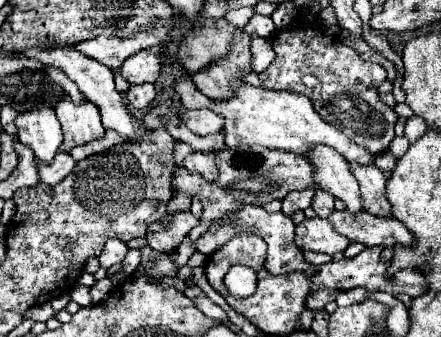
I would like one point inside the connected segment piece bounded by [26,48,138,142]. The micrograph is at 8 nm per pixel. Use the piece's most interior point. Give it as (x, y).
(95, 81)

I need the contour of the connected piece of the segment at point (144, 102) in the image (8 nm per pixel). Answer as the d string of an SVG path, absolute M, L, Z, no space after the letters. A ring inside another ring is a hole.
M134 84L134 86L128 86L128 92L126 92L128 102L138 110L146 108L154 100L154 96L156 92L152 84Z

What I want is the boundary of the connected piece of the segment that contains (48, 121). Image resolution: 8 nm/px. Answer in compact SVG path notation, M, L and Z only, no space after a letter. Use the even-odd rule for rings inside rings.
M36 108L36 112L24 112L16 118L18 140L34 150L38 162L52 164L54 154L62 144L60 122L52 108Z

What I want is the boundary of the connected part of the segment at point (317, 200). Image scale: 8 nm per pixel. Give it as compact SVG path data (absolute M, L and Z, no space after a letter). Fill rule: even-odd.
M316 190L316 196L312 200L312 210L320 216L320 218L328 218L334 210L334 196L328 194L326 190Z

